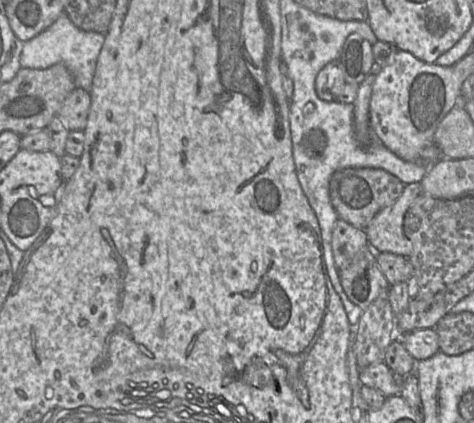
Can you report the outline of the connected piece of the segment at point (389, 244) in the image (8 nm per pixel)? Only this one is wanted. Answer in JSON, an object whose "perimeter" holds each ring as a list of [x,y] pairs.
{"perimeter":[[[420,183],[407,184],[393,204],[383,208],[373,217],[365,229],[368,246],[373,251],[389,252],[406,258],[411,255],[412,243],[403,230],[404,216],[421,193]]]}

